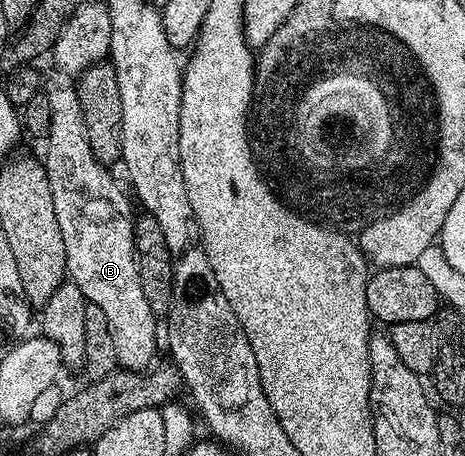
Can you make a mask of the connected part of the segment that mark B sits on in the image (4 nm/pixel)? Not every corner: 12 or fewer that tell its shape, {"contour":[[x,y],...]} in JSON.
{"contour":[[75,84],[44,85],[42,164],[69,282],[119,368],[155,362],[134,212],[92,153]]}

